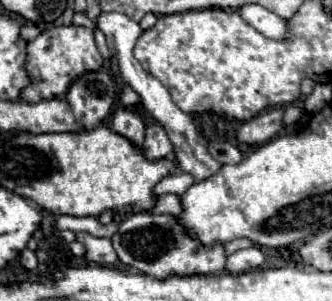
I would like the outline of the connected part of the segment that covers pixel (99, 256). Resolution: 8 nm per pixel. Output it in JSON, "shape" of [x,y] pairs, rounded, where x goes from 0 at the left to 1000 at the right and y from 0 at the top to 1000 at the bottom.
{"shape":[[[232,771],[226,784],[232,784],[232,804],[244,804],[256,817],[262,864],[304,877],[304,884],[346,884],[358,870],[352,837],[340,831],[328,791],[286,791],[262,771]]]}

